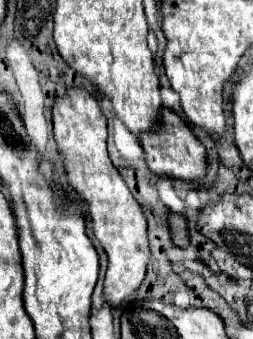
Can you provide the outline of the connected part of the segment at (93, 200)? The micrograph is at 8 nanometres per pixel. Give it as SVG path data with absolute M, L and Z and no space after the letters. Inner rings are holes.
M68 88L66 96L56 96L54 98L52 120L54 120L54 138L58 142L58 150L64 158L68 180L76 188L76 192L80 194L82 202L86 202L88 212L90 212L90 220L92 220L92 226L94 226L94 234L96 234L96 238L100 240L100 244L104 246L104 250L108 254L108 272L106 272L106 280L104 280L104 298L112 306L118 306L120 302L124 302L124 296L134 296L136 294L138 286L142 284L142 280L146 276L146 264L150 260L150 248L148 248L148 224L146 224L144 212L142 212L140 204L134 200L134 196L130 194L130 190L124 184L118 170L114 168L114 164L108 158L108 150L106 150L106 116L102 114L96 98L90 92L86 92L84 88Z

